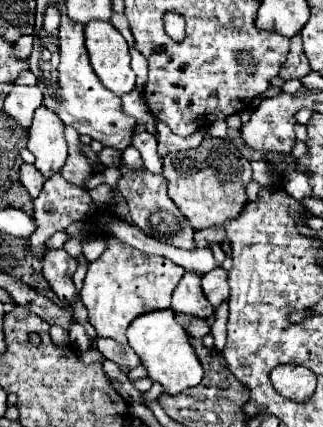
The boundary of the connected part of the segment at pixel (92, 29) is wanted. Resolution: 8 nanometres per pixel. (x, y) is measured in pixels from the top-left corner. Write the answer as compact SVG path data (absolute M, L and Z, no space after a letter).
M92 20L84 28L86 48L90 64L100 82L116 96L130 92L136 84L136 76L130 68L130 52L124 36L102 20Z

